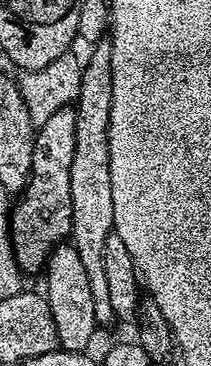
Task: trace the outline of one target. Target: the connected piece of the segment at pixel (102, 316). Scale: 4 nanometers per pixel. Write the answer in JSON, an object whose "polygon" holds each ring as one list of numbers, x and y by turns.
{"polygon":[[110,40,94,42,92,51,82,62,80,89,73,108,77,119,77,147,73,147,73,167,69,167,69,195,73,199,70,244,75,246,85,271,89,271,89,287,93,290,96,326,103,327,116,320,113,303,109,303,109,283,105,280,105,239,114,233,113,182,109,176,109,115,113,111,113,67,111,66]]}

